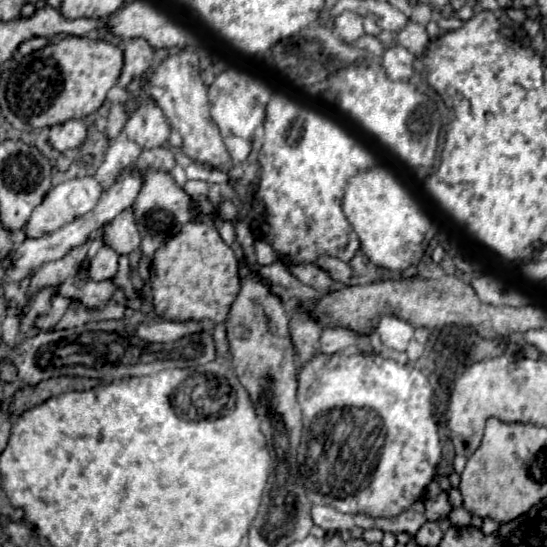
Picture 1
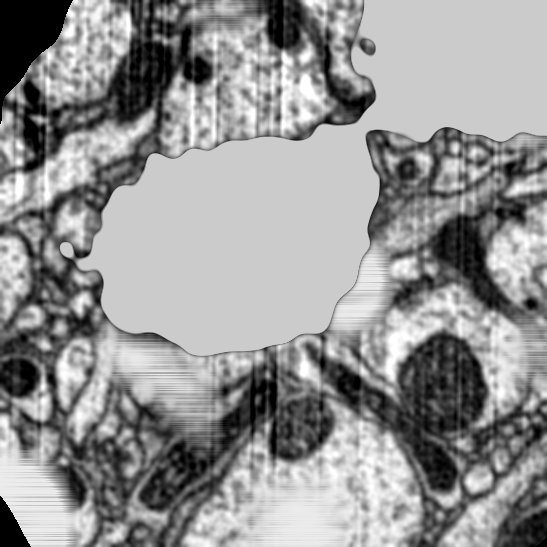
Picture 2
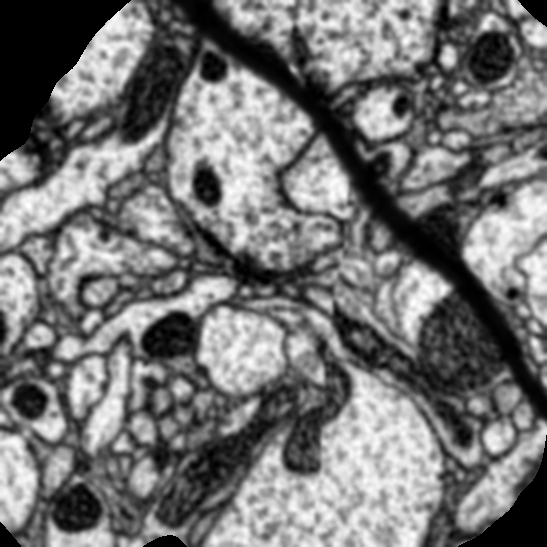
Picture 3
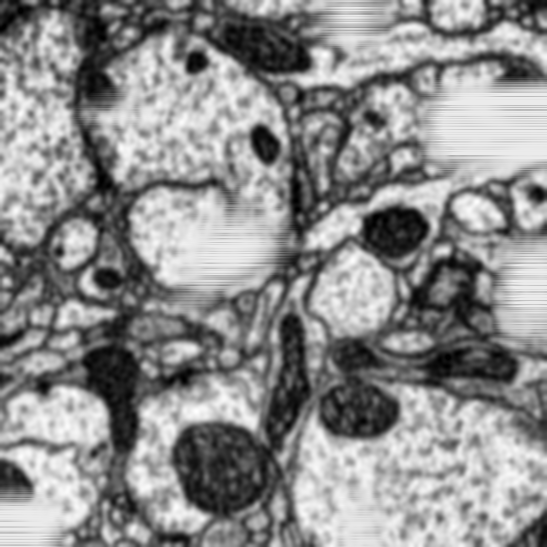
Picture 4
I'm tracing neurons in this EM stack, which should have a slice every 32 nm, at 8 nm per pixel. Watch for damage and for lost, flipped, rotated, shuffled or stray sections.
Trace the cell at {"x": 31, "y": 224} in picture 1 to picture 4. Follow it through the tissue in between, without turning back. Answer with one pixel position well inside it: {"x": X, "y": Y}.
{"x": 478, "y": 213}

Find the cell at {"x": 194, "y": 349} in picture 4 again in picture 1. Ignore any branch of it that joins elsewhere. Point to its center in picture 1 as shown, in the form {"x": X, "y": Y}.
{"x": 395, "y": 333}

